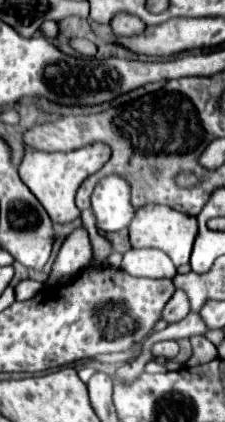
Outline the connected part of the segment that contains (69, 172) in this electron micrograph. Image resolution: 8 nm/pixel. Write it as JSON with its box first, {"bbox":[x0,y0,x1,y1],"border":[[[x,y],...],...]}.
{"bbox":[19,144,111,224],"border":[[[89,144],[81,150],[57,152],[57,154],[47,154],[47,152],[37,152],[37,150],[27,148],[25,158],[19,166],[19,176],[35,194],[35,198],[43,204],[49,218],[57,224],[67,224],[79,218],[79,210],[75,206],[77,188],[87,176],[97,172],[109,160],[109,156],[111,156],[111,148],[105,144]]]}

